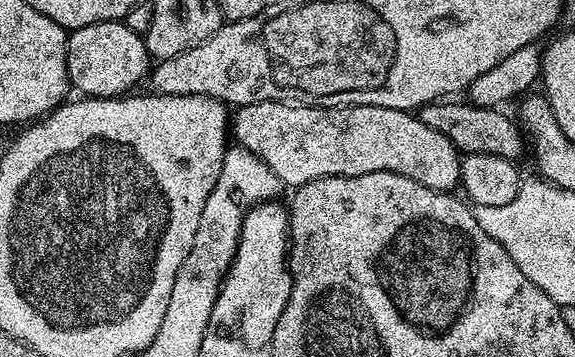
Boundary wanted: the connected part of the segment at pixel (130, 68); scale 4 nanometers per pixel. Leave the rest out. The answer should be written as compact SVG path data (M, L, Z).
M108 20L74 28L67 42L67 74L70 85L85 98L120 98L132 93L141 79L146 79L151 57L142 36L124 22Z

